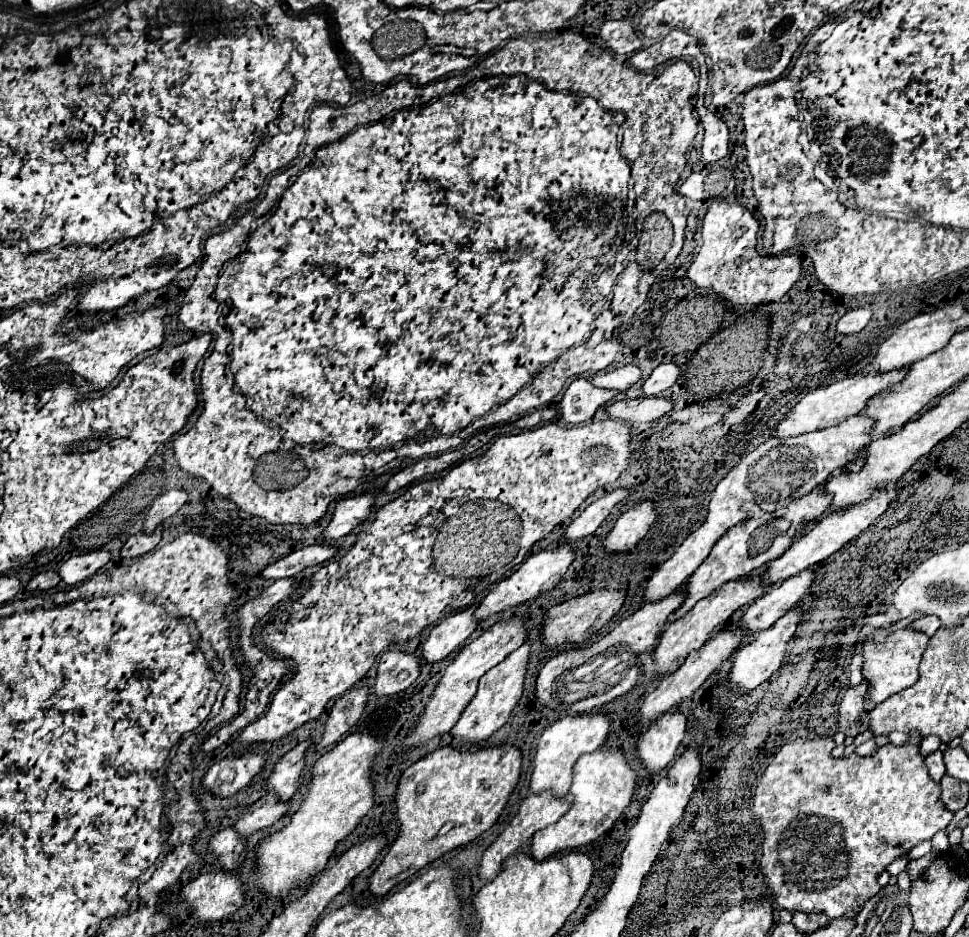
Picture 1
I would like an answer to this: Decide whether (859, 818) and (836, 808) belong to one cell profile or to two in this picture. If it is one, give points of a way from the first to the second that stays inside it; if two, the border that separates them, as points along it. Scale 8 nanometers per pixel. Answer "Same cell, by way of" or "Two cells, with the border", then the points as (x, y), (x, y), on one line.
Same cell, by way of (848, 823)

